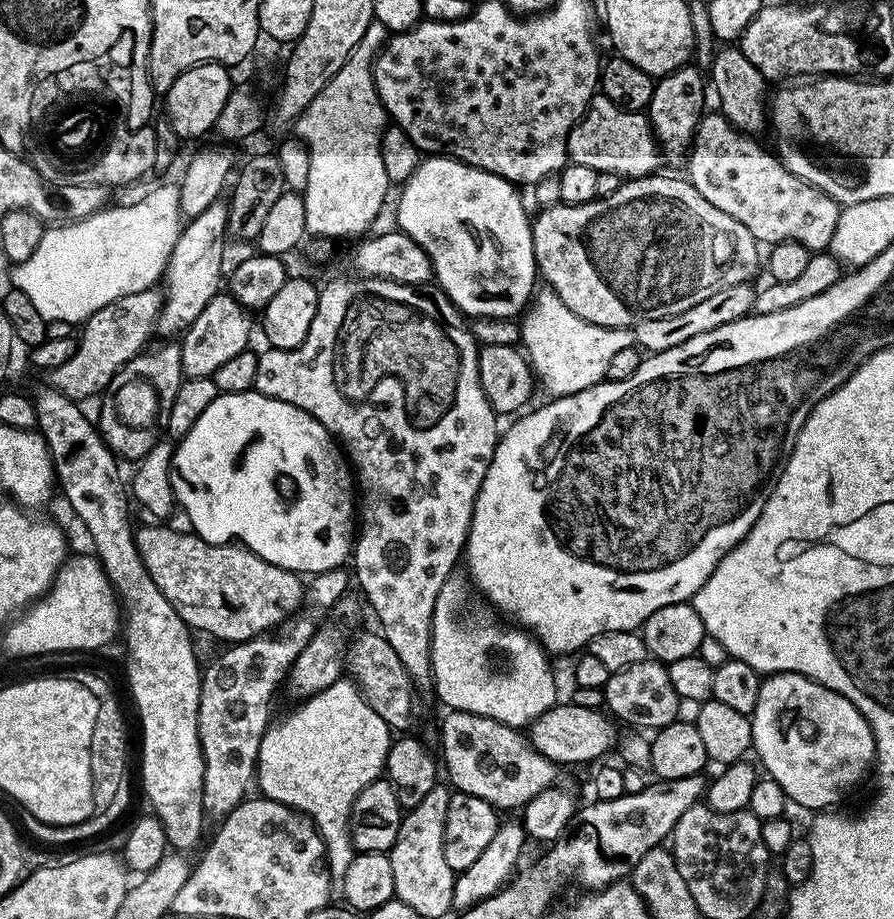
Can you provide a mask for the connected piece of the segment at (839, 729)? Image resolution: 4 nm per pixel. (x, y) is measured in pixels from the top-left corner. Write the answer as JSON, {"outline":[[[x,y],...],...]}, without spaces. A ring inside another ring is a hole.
{"outline":[[[774,672],[765,675],[760,682],[758,690],[758,706],[754,706],[751,717],[752,721],[752,748],[754,752],[760,755],[758,764],[761,769],[764,768],[771,779],[778,782],[778,786],[782,786],[782,790],[787,794],[789,801],[793,805],[801,804],[804,808],[816,808],[815,810],[828,810],[836,804],[851,788],[856,788],[864,780],[864,775],[873,771],[876,763],[876,733],[872,727],[866,722],[866,718],[859,712],[848,699],[842,694],[838,694],[834,690],[830,690],[826,686],[822,686],[816,680],[810,679],[808,676],[802,675],[801,672]]]}

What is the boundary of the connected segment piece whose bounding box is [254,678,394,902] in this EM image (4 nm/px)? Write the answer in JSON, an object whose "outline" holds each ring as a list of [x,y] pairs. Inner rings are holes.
{"outline":[[[341,678],[330,685],[328,689],[322,690],[321,693],[314,694],[313,697],[305,699],[303,702],[297,703],[297,708],[293,710],[289,716],[284,716],[280,721],[273,723],[269,727],[268,731],[264,733],[262,738],[262,746],[260,747],[260,757],[256,760],[256,770],[254,773],[255,779],[260,779],[260,788],[265,797],[274,802],[282,802],[286,806],[295,808],[296,811],[304,813],[304,815],[311,817],[315,822],[316,828],[319,829],[320,835],[324,837],[324,843],[326,845],[327,855],[330,857],[330,863],[328,864],[329,880],[331,882],[329,899],[334,902],[340,902],[344,900],[345,896],[345,878],[346,878],[346,866],[350,866],[354,855],[354,849],[352,846],[352,807],[354,802],[358,798],[358,794],[362,794],[362,790],[370,782],[381,779],[385,775],[384,763],[388,757],[388,751],[392,745],[394,739],[393,733],[390,731],[386,722],[382,722],[382,718],[378,718],[378,714],[374,714],[374,710],[370,710],[370,706],[364,700],[363,694],[360,692],[359,687],[351,679]]]}

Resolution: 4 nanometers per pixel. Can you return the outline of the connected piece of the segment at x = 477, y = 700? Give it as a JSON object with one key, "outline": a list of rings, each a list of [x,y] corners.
{"outline":[[[460,576],[448,577],[434,606],[430,641],[434,692],[440,695],[445,709],[482,714],[511,728],[523,729],[558,702],[556,676],[548,665],[549,653],[535,636],[519,626],[501,622],[487,607],[464,612],[470,584]]]}

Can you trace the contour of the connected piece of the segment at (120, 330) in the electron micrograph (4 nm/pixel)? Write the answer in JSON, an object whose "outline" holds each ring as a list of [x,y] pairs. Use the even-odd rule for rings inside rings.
{"outline":[[[150,287],[138,294],[126,294],[126,298],[102,306],[102,310],[85,320],[79,329],[80,336],[78,332],[74,354],[70,354],[62,366],[51,369],[51,387],[77,402],[84,402],[87,396],[99,397],[116,371],[149,347],[148,339],[157,331],[160,308],[164,304],[164,296],[156,291],[155,287]]]}

